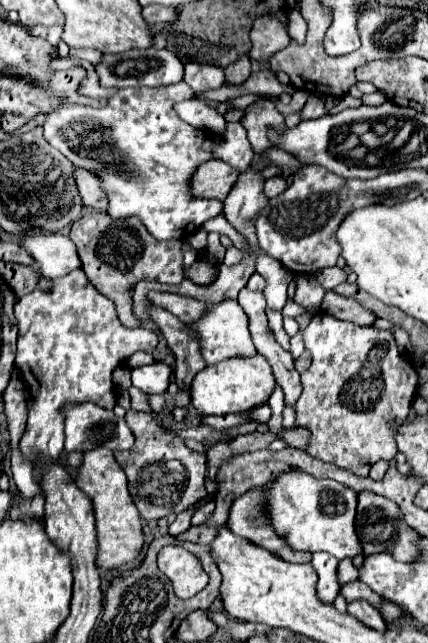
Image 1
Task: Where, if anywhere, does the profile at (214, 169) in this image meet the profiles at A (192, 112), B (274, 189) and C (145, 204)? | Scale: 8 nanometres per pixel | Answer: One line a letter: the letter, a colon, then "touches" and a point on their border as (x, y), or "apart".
A: apart
B: apart
C: touches (194, 175)

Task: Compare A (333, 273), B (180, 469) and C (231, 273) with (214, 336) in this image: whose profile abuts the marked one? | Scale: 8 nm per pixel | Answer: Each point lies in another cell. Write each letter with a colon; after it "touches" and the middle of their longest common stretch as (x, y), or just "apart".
A: apart
B: apart
C: touches (222, 301)

